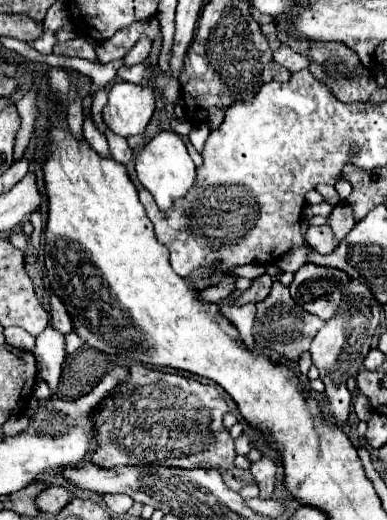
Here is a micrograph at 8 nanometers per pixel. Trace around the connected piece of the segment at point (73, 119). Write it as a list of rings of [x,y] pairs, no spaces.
[[[78,96],[67,108],[67,122],[73,136],[82,139],[84,115],[82,111],[82,97]]]

